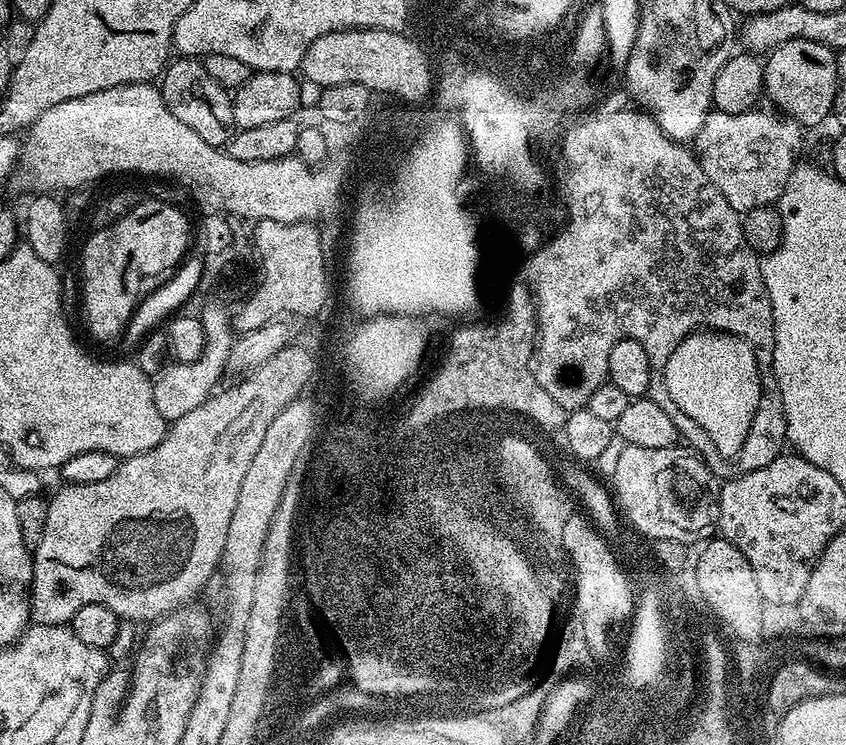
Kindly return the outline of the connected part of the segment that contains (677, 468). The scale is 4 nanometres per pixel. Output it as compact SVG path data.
M625 444L619 455L618 466L615 467L610 484L616 487L616 500L625 518L640 531L638 533L641 537L661 542L680 540L691 532L704 532L716 524L718 488L712 485L712 472L694 453L680 447L647 448Z

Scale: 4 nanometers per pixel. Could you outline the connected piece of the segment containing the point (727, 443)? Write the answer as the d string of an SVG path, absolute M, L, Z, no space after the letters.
M697 330L687 336L670 354L664 367L664 388L670 394L673 407L683 417L693 418L703 435L707 435L715 450L733 459L739 455L752 428L754 414L760 408L763 381L757 370L756 352L744 339L728 333Z

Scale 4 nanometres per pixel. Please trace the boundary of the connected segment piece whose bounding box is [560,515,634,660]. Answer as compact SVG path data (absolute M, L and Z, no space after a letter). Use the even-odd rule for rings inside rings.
M587 515L582 520L568 520L568 528L564 528L560 544L563 551L575 559L577 567L579 631L584 632L584 644L589 654L596 660L604 660L612 652L612 628L619 624L627 625L633 615L634 584L625 565L616 561L611 546L592 524Z

